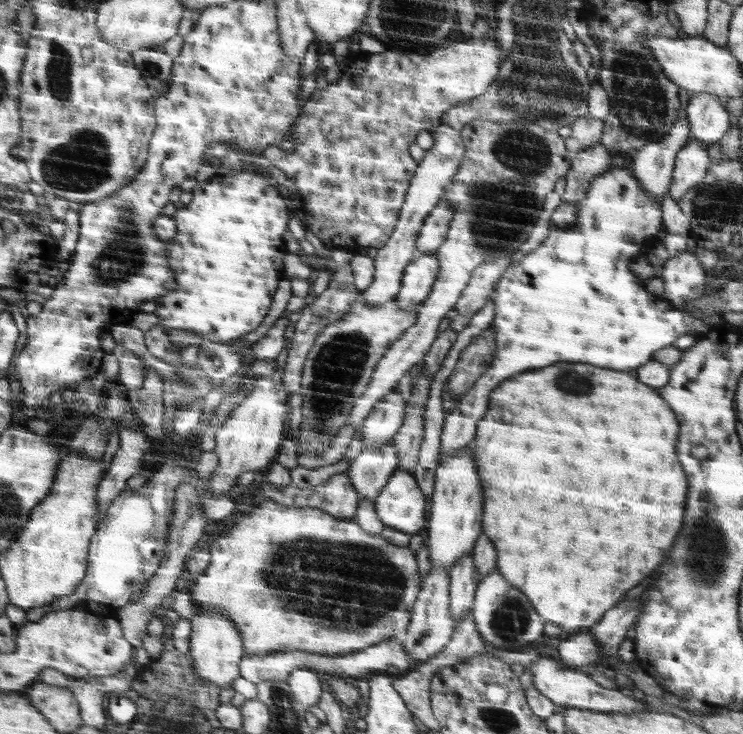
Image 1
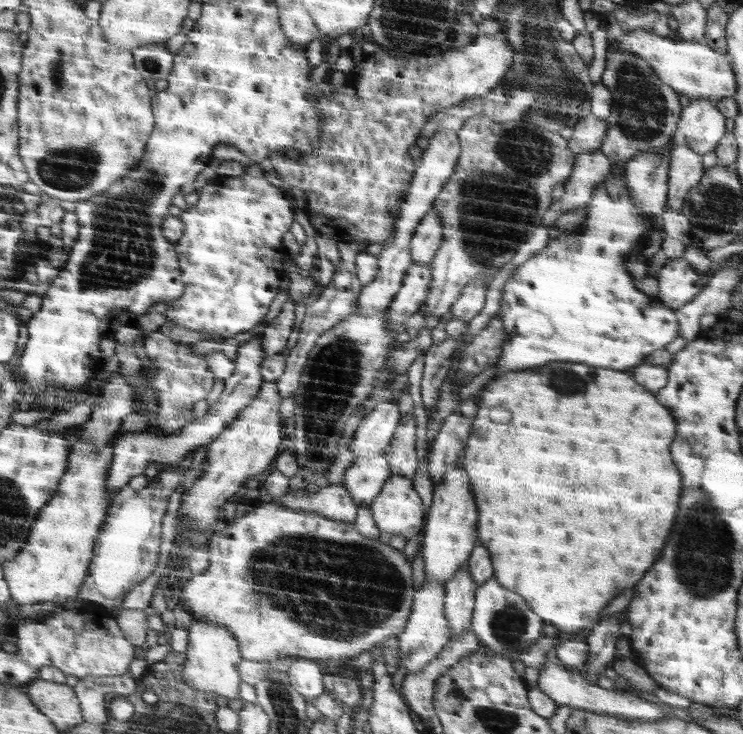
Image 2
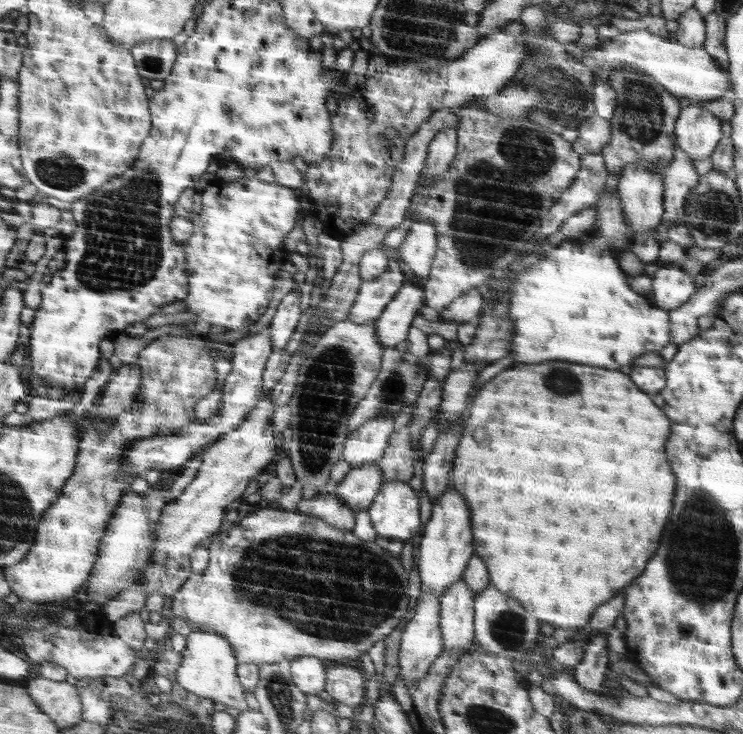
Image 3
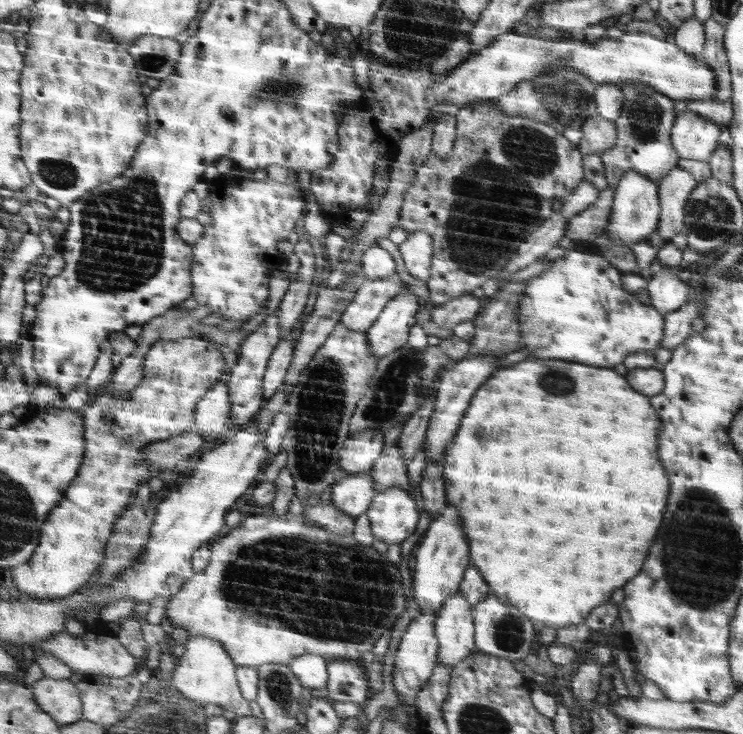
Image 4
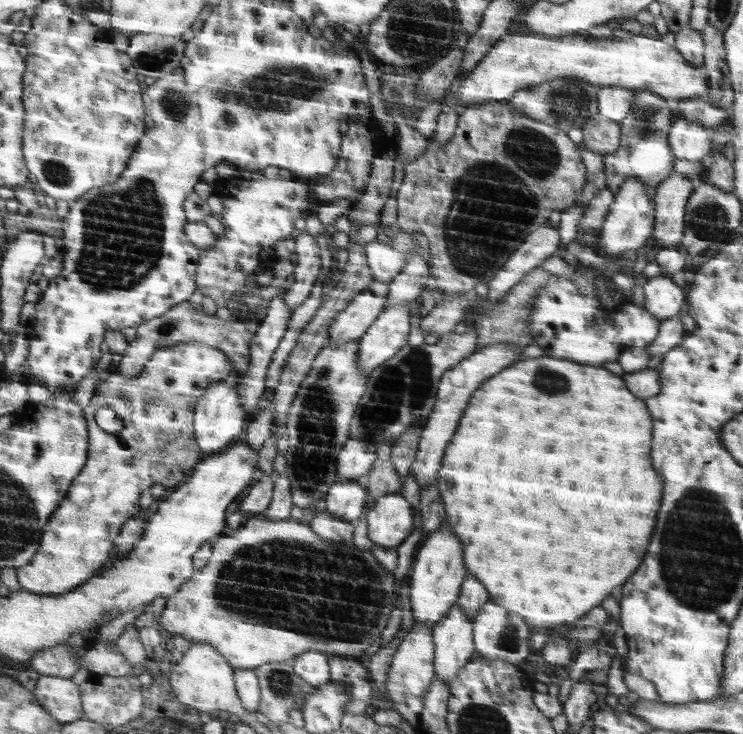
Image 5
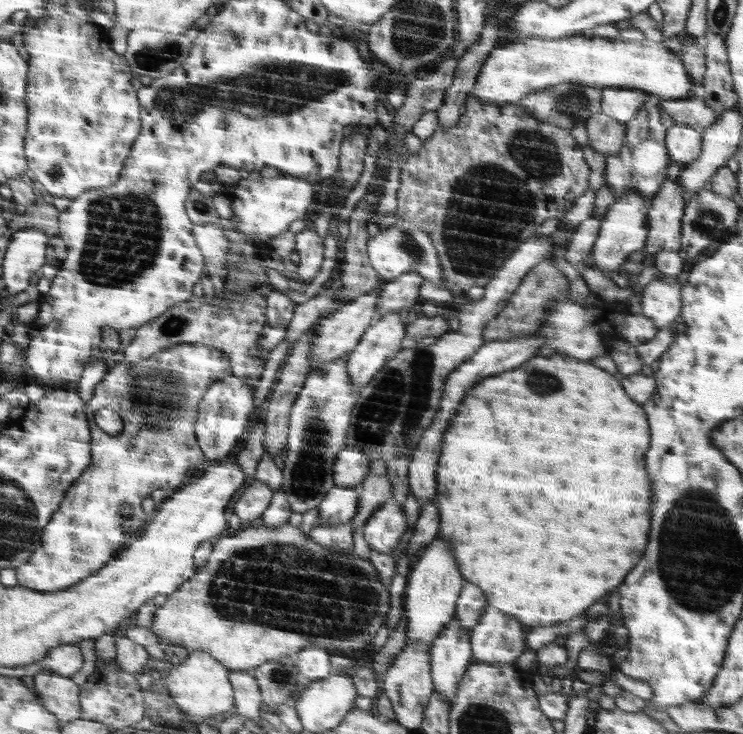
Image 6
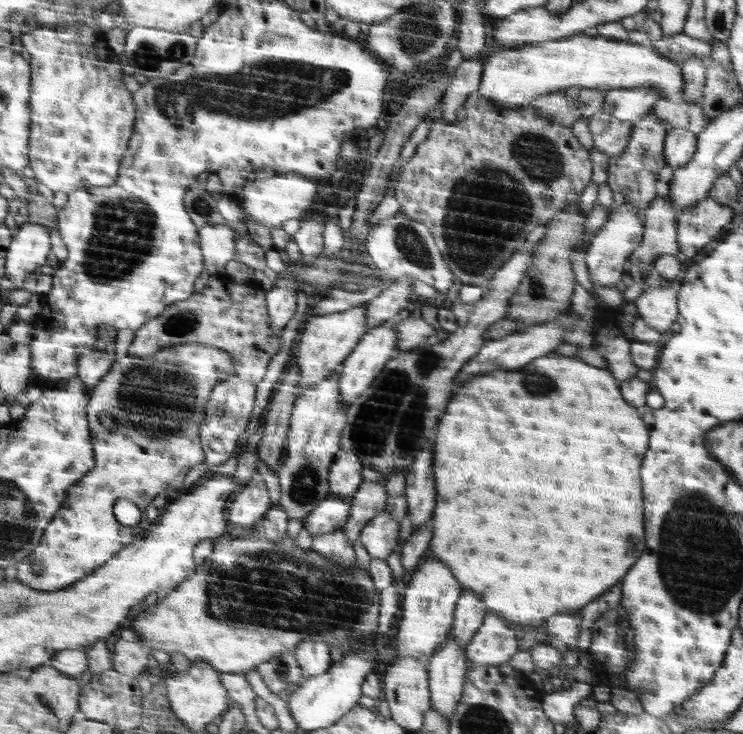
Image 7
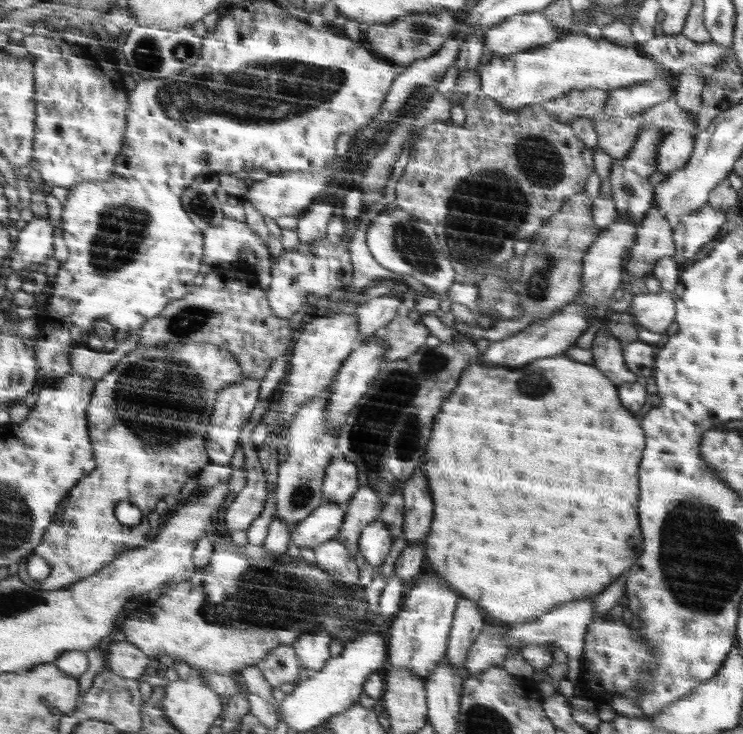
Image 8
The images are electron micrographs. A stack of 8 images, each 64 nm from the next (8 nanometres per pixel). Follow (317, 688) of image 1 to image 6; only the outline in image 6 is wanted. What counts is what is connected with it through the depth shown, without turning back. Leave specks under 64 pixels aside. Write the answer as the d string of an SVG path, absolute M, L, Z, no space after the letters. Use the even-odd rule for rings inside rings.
M306 646L293 655L298 672L311 682L324 680L332 672L329 653L326 647Z

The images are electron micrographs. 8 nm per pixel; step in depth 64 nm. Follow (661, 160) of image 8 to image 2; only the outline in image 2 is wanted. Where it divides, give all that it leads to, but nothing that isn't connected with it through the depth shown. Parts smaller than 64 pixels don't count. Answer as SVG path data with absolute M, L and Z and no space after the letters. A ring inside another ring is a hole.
M708 98L688 99L678 122L681 143L704 155L715 150L726 130L726 117Z

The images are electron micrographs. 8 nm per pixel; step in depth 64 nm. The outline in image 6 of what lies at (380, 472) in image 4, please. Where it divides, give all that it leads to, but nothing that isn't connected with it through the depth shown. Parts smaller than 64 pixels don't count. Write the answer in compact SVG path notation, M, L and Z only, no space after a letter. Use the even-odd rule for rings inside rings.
M367 475L358 483L357 490L362 498L358 513L350 520L352 534L356 533L358 527L363 527L370 515L392 497L393 485L388 476Z

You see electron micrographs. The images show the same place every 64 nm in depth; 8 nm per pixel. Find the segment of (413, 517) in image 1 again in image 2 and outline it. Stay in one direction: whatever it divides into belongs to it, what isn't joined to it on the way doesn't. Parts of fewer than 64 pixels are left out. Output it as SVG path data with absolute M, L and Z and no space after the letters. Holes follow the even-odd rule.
M404 476L390 477L369 510L380 532L411 537L424 526L422 498Z

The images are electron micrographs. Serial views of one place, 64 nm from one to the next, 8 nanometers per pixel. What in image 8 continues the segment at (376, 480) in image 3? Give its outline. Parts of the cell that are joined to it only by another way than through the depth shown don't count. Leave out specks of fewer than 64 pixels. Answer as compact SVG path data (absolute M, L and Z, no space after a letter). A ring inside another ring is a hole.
M321 504L305 520L298 523L294 532L290 533L290 541L298 548L308 546L314 550L316 545L337 536L345 522L345 510L345 504Z

